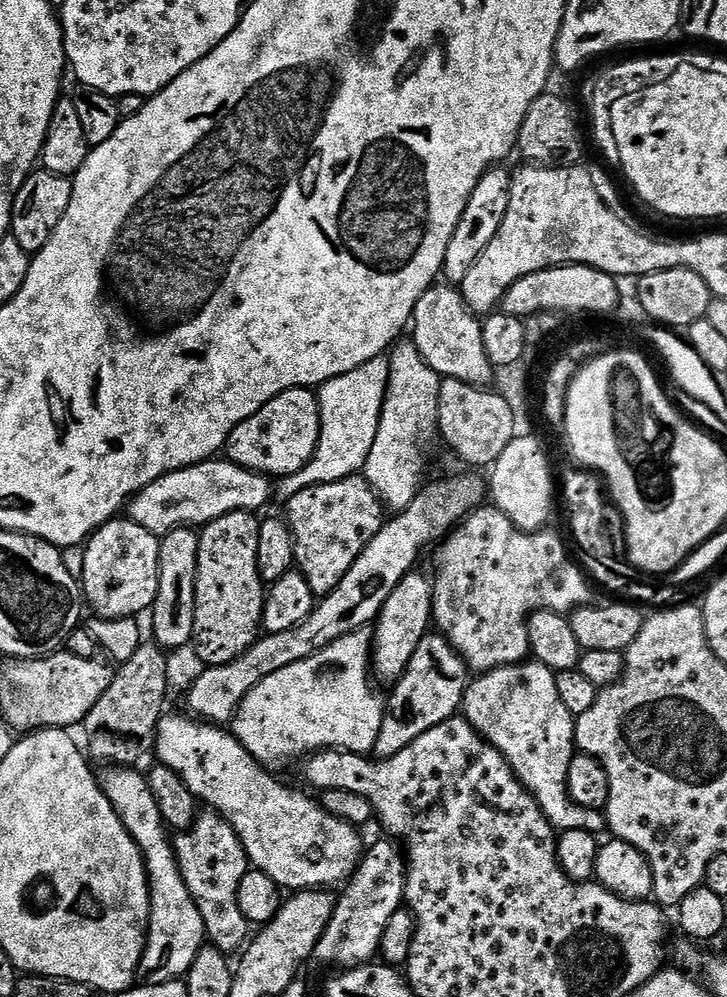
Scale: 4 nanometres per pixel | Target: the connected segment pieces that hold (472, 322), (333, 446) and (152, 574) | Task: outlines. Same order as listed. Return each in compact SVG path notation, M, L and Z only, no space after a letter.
M440 282L426 289L420 301L416 304L416 310L412 313L410 324L411 335L416 341L422 358L440 377L446 380L461 380L477 386L491 385L494 369L490 358L486 354L486 346L482 346L482 324L466 307L464 298L460 295L459 287Z
M375 356L370 362L358 366L358 370L350 370L350 374L330 378L325 384L319 385L318 446L301 472L290 474L279 481L278 496L281 496L281 501L287 502L294 494L313 488L316 484L338 482L348 476L363 473L364 463L366 458L370 458L370 450L378 434L378 422L382 418L382 402L386 398L389 374L388 356Z
M127 518L109 520L86 541L82 595L97 617L113 620L147 613L156 601L161 537Z

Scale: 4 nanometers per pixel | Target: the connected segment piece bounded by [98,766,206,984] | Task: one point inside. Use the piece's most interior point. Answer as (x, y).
(175, 929)

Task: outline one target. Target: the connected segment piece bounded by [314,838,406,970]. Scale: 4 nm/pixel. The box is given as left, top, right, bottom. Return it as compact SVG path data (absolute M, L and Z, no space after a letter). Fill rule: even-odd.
M383 838L377 844L369 843L355 875L339 893L333 917L318 942L314 956L324 964L333 964L336 970L359 968L375 961L380 951L382 934L394 914L404 904L404 877L406 860L401 849L391 839Z

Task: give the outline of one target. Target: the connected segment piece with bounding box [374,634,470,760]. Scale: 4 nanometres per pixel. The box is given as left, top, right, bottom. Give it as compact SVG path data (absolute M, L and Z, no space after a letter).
M429 634L418 642L418 650L414 650L414 658L406 666L406 670L395 681L392 697L386 700L382 730L378 732L378 742L374 749L377 760L394 758L414 738L426 734L426 730L434 730L442 722L457 715L464 702L464 692L470 683L470 669L460 653L453 648L451 642L439 634Z

